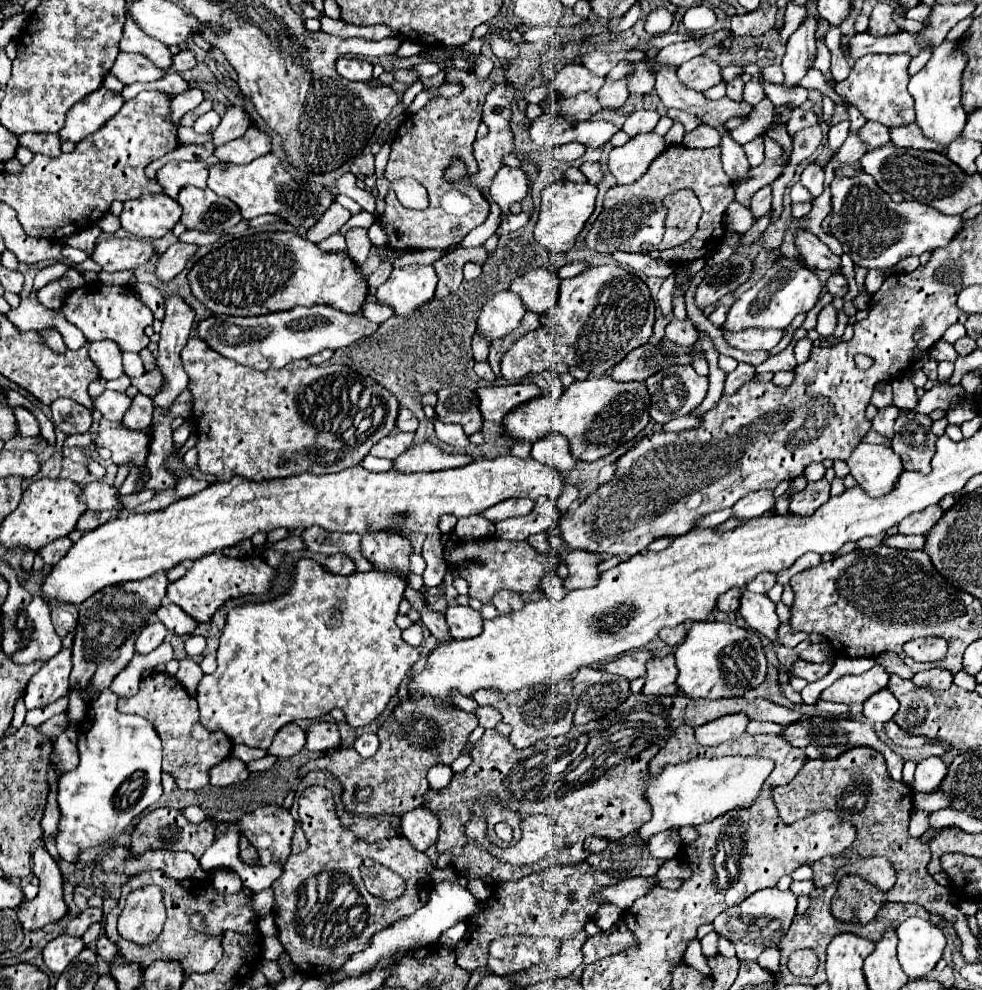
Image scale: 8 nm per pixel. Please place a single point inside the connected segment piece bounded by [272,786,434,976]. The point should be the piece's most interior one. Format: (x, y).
(323, 912)

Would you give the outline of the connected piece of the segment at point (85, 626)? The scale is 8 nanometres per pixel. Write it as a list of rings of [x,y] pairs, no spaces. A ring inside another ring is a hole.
[[[158,572],[140,582],[126,582],[126,584],[102,588],[102,592],[96,592],[94,596],[90,596],[90,600],[86,600],[86,604],[78,606],[80,618],[78,618],[76,638],[74,638],[74,646],[72,646],[74,668],[70,674],[70,688],[74,690],[76,686],[80,686],[80,692],[82,692],[82,698],[86,704],[90,702],[90,694],[86,692],[86,686],[88,686],[88,680],[94,676],[96,668],[130,634],[134,634],[138,628],[142,628],[152,612],[158,610],[158,606],[162,604],[162,598],[166,596],[166,586],[168,586],[166,574]]]

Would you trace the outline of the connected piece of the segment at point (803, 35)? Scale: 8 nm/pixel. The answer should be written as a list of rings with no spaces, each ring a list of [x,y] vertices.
[[[808,14],[800,28],[788,38],[786,52],[782,59],[781,67],[785,81],[783,86],[790,89],[798,86],[798,83],[806,76],[806,72],[812,66],[812,60],[806,54],[816,52],[816,28],[818,20],[816,16]]]

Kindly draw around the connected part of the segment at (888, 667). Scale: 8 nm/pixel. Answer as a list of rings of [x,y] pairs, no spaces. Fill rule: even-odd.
[[[884,652],[882,656],[876,658],[876,662],[880,664],[880,666],[884,666],[884,670],[886,670],[888,674],[900,674],[902,678],[912,678],[912,676],[914,676],[914,672],[912,672],[912,670],[902,662],[902,658],[896,656],[894,652]]]

